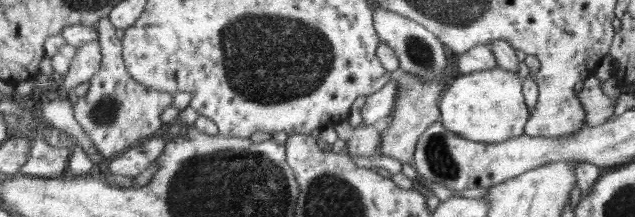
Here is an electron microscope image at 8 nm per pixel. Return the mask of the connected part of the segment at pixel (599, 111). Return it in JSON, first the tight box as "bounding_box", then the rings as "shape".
{"bounding_box":[577,74,614,127],"shape":[[[594,74],[584,81],[583,89],[577,93],[587,110],[588,125],[596,127],[614,117],[614,99],[602,91],[600,79]]]}

